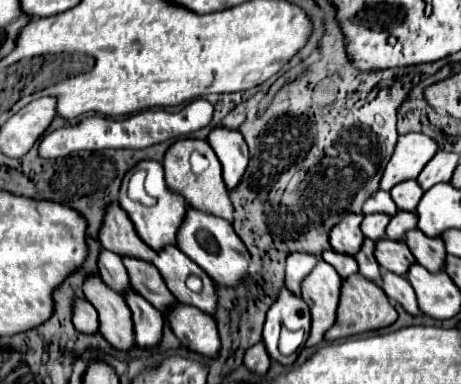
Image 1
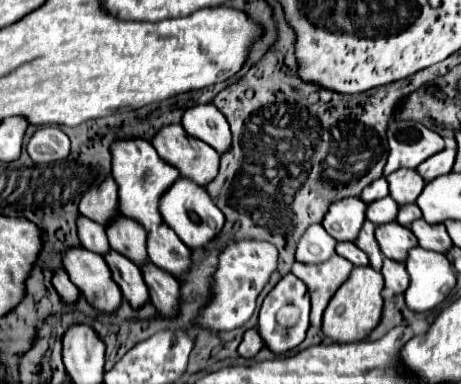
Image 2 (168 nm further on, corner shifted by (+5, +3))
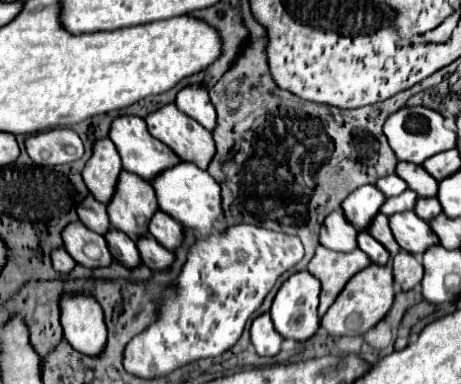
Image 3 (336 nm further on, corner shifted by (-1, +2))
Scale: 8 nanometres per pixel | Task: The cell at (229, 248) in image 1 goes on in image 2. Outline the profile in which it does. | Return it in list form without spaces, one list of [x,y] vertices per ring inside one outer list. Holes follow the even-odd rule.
[[[179,176],[177,182],[165,192],[165,196],[161,196],[161,216],[165,224],[173,228],[189,248],[199,248],[211,242],[221,232],[225,222],[225,216],[209,198],[207,188],[193,184],[193,180],[185,176]]]

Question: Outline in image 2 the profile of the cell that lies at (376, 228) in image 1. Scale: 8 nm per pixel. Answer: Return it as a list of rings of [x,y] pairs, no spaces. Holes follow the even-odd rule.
[[[385,196],[367,206],[367,220],[371,220],[377,226],[385,222],[393,222],[397,218],[397,210],[399,210],[399,204],[391,196]]]

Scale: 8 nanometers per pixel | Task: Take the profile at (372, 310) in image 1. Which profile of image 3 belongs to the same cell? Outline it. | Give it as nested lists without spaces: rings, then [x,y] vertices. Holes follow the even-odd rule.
[[[369,265],[363,271],[359,271],[357,275],[353,275],[347,283],[347,287],[339,293],[339,299],[335,299],[335,303],[329,307],[327,315],[323,315],[321,319],[321,327],[331,335],[331,337],[355,337],[355,335],[363,335],[367,329],[371,329],[373,325],[377,325],[385,313],[389,311],[389,307],[393,305],[393,273],[387,267],[381,265]]]

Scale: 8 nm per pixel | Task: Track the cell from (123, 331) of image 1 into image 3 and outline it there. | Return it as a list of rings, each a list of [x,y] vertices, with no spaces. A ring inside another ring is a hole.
[[[81,221],[77,223],[69,223],[65,229],[63,229],[63,243],[65,243],[65,251],[75,259],[77,265],[81,267],[89,267],[89,269],[95,269],[95,267],[109,267],[111,265],[111,253],[107,249],[107,241],[101,237],[101,235],[95,235],[93,231],[87,231],[87,227],[83,227]],[[87,245],[97,245],[101,255],[99,259],[89,259],[87,253],[85,253],[85,247]]]

